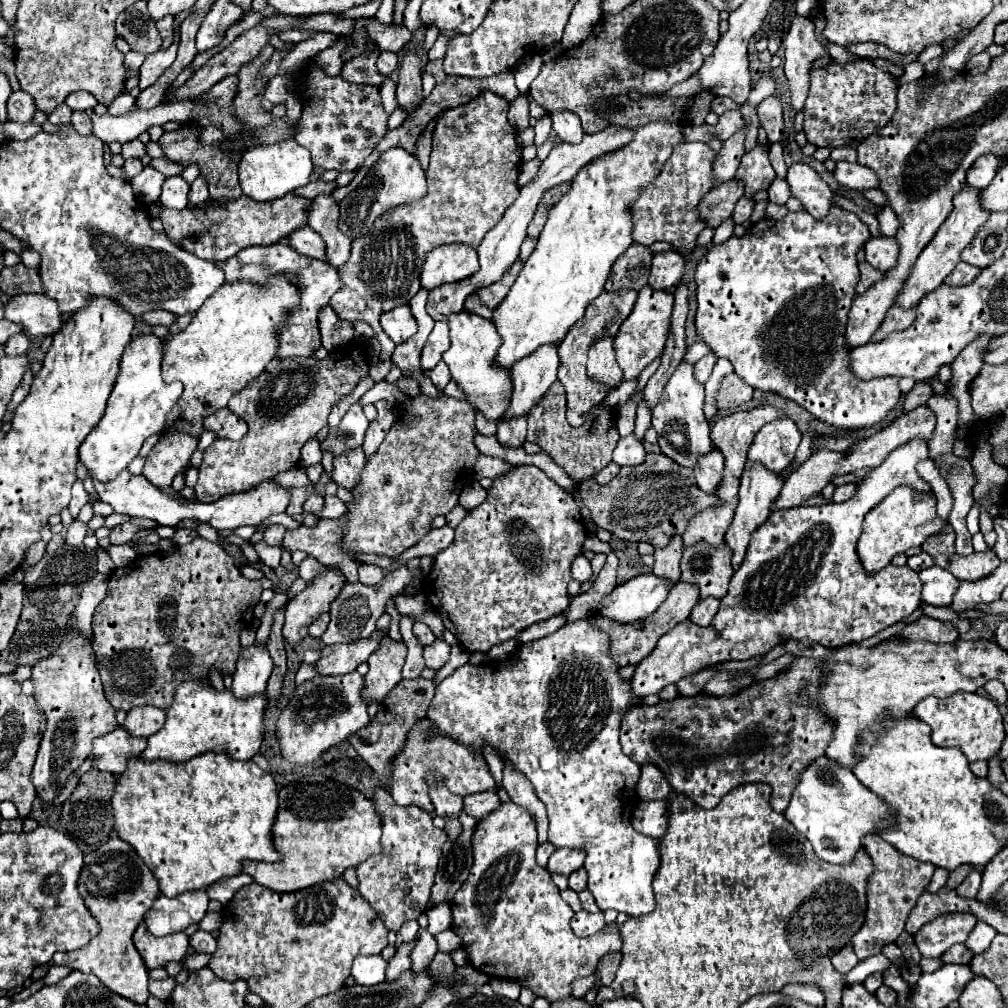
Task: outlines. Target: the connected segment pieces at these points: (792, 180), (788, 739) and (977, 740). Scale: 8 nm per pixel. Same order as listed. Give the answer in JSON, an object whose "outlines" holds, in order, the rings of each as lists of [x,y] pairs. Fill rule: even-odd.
{"outlines":[[[[808,164],[790,166],[786,180],[792,188],[792,196],[798,198],[804,204],[806,212],[810,212],[816,220],[822,220],[830,212],[830,208],[836,206],[834,192]]],[[[794,658],[788,670],[780,676],[762,680],[764,688],[746,688],[732,696],[676,696],[674,700],[662,700],[656,706],[634,706],[626,712],[620,728],[620,742],[626,756],[636,758],[638,766],[654,764],[670,782],[672,790],[688,796],[702,808],[714,808],[724,794],[732,788],[748,782],[766,782],[774,788],[774,810],[784,812],[792,798],[792,788],[800,782],[800,772],[812,764],[812,760],[826,754],[828,740],[832,740],[832,724],[812,712],[808,704],[796,704],[796,696],[804,692],[808,680],[820,680],[820,658]]],[[[954,694],[950,698],[924,698],[912,710],[912,716],[926,722],[932,728],[932,742],[936,746],[960,748],[968,762],[988,760],[990,756],[998,754],[1002,740],[1004,740],[1004,724],[998,706],[980,694]]]]}

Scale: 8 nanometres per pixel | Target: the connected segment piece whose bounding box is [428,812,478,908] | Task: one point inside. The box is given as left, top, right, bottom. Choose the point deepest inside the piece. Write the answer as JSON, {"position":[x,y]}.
{"position":[456,859]}

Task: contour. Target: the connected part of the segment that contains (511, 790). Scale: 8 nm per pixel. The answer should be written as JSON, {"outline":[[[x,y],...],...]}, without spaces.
{"outline":[[[508,766],[504,768],[504,782],[502,784],[504,784],[504,790],[508,792],[508,796],[512,798],[512,802],[520,804],[522,808],[526,808],[532,814],[536,828],[538,828],[538,842],[540,844],[546,842],[548,840],[546,808],[544,808],[544,804],[540,804],[538,796],[534,794],[532,784],[526,784],[526,780],[518,772],[510,770]]]}

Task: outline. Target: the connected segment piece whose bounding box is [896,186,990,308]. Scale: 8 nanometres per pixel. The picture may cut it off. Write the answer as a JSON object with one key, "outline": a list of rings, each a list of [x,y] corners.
{"outline":[[[964,186],[954,196],[954,210],[944,220],[944,224],[938,228],[934,238],[926,244],[926,248],[920,252],[920,256],[912,268],[912,274],[906,280],[904,290],[900,292],[896,304],[900,304],[902,308],[914,308],[924,294],[936,290],[944,282],[944,278],[956,268],[956,264],[960,262],[960,252],[972,242],[978,228],[988,220],[988,216],[990,216],[990,212],[980,206],[980,190],[972,188],[972,186]]]}

